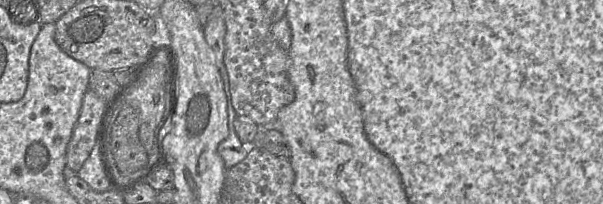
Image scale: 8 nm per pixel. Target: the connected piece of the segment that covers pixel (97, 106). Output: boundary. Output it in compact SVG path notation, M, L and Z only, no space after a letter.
M87 90L74 126L72 136L66 148L66 166L78 173L89 157L96 140L100 122L111 104L95 92Z

